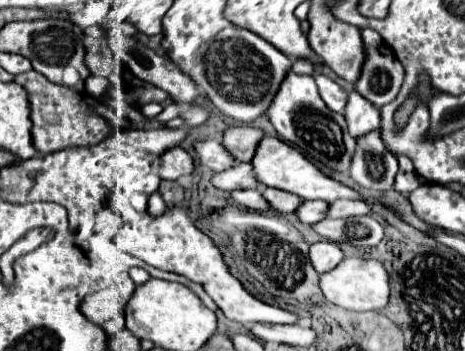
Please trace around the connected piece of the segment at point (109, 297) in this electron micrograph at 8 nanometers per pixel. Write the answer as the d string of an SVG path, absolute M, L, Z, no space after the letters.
M124 276L124 290L120 290L118 286L110 286L106 290L98 290L96 294L86 296L80 302L80 312L84 314L84 318L92 320L96 326L106 330L106 324L116 318L116 312L122 306L126 306L134 286L136 284L130 280L130 276Z

